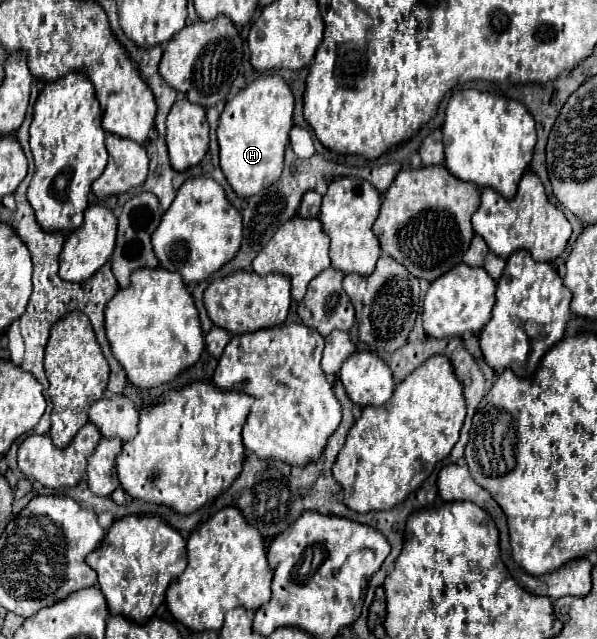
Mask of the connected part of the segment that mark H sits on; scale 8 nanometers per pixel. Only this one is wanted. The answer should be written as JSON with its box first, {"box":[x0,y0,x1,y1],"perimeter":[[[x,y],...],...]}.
{"box":[218,74,294,196],"perimeter":[[[278,74],[258,76],[252,84],[226,102],[218,124],[220,168],[238,196],[254,196],[280,178],[284,148],[292,128],[292,110],[294,96]]]}

